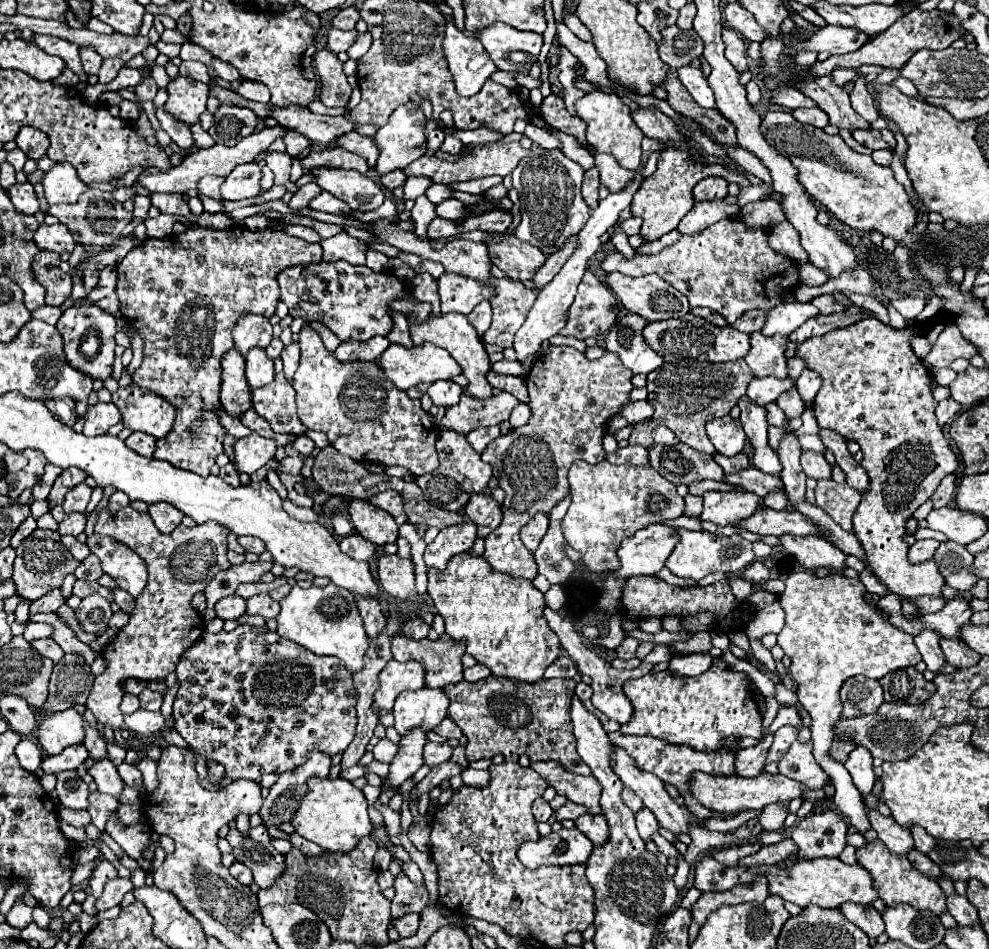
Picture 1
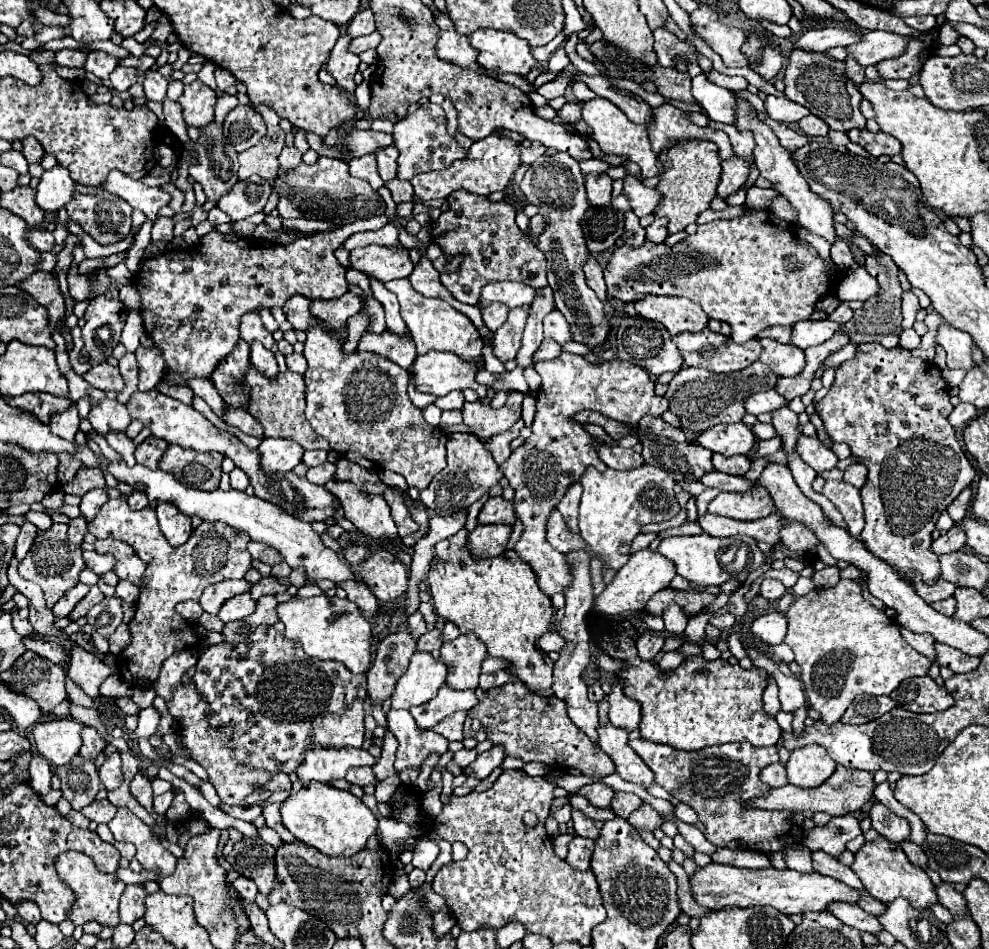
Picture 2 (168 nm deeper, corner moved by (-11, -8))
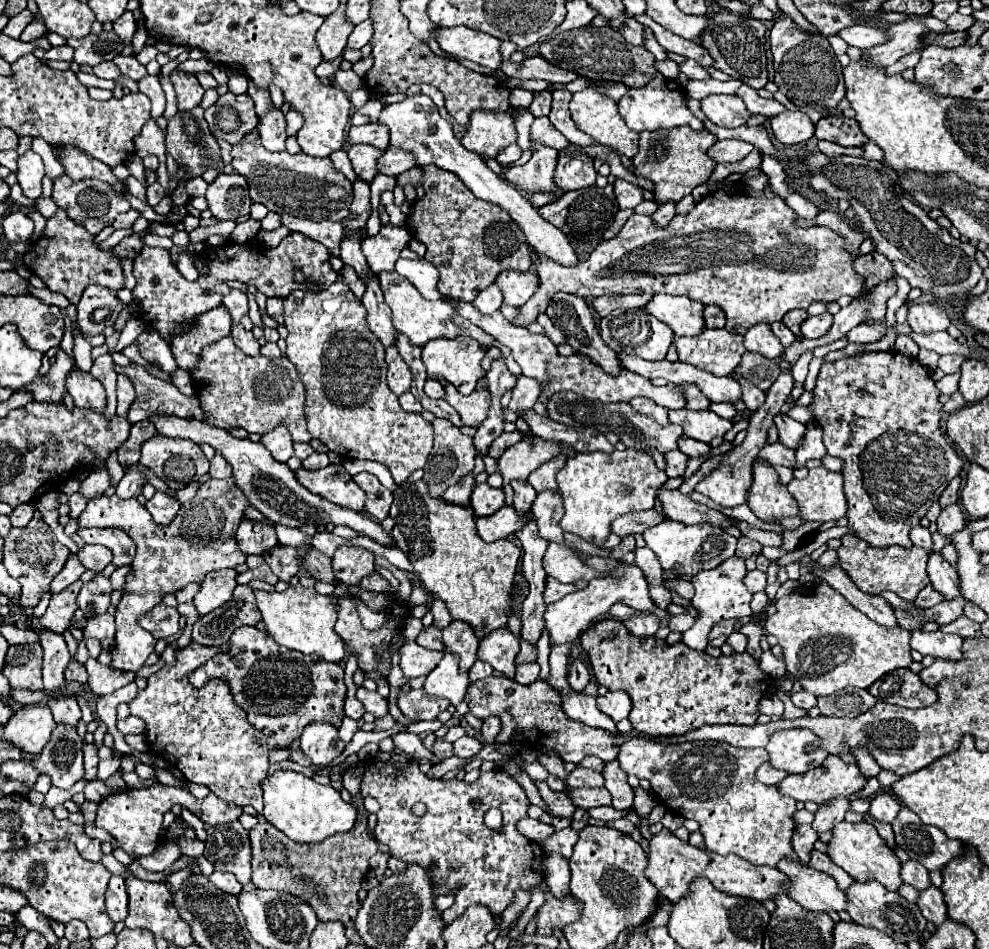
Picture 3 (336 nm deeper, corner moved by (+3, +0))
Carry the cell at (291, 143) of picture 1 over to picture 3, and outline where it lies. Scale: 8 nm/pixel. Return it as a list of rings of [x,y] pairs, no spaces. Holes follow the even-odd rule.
[[[290,110],[290,112],[286,114],[286,122],[288,122],[286,134],[288,134],[288,136],[294,136],[294,134],[298,132],[298,128],[302,128],[302,116],[300,116],[300,112]]]

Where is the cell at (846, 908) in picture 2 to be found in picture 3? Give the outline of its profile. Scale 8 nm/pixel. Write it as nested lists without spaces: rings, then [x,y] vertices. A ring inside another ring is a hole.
[[[786,858],[778,868],[790,878],[790,892],[802,908],[814,912],[842,912],[846,910],[846,894],[838,890],[832,876],[808,868],[802,862]]]

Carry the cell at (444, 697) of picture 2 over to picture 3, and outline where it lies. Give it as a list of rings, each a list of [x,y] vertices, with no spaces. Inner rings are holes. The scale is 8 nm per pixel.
[[[444,652],[444,658],[440,660],[440,664],[426,676],[424,694],[446,698],[456,706],[464,700],[468,684],[470,684],[468,676],[458,672],[458,656]]]

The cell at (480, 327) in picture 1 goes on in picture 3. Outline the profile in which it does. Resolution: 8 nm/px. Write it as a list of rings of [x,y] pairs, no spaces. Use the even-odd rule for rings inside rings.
[[[492,284],[488,288],[484,288],[476,298],[474,298],[474,308],[480,312],[480,314],[492,314],[496,312],[500,306],[502,306],[502,292]]]

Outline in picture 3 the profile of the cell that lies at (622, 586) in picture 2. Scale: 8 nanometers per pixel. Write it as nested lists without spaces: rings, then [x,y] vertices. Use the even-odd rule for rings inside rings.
[[[620,560],[618,566],[610,572],[606,572],[604,578],[594,578],[588,582],[588,586],[584,590],[576,590],[558,602],[552,602],[546,606],[544,618],[546,618],[546,628],[550,632],[550,644],[564,644],[564,642],[578,640],[580,632],[584,632],[590,622],[604,616],[616,602],[628,604],[628,606],[638,608],[638,610],[652,612],[659,619],[667,618],[670,620],[673,617],[666,610],[655,606],[654,602],[650,600],[644,570],[638,564],[626,564]]]

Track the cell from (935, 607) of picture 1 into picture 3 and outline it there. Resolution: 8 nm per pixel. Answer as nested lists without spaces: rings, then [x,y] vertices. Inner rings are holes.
[[[928,584],[926,588],[922,588],[922,590],[920,590],[920,594],[916,596],[916,600],[914,600],[914,602],[916,602],[920,608],[930,608],[930,606],[936,606],[938,602],[942,602],[942,600],[944,600],[944,598],[942,598],[942,594],[940,594],[940,592],[936,592],[936,590]]]

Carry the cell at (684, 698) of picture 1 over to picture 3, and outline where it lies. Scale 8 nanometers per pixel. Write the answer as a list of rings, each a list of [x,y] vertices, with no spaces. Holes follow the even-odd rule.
[[[604,618],[600,622],[590,624],[582,636],[580,644],[590,658],[596,682],[606,686],[608,690],[624,690],[632,698],[632,710],[628,720],[632,722],[636,732],[644,732],[656,738],[682,736],[706,724],[746,724],[754,726],[760,712],[758,700],[764,696],[762,684],[770,684],[772,680],[758,668],[758,662],[742,652],[732,656],[712,658],[706,652],[698,652],[688,648],[684,642],[676,642],[672,646],[658,642],[654,636],[636,638],[626,632],[624,624],[614,618]]]

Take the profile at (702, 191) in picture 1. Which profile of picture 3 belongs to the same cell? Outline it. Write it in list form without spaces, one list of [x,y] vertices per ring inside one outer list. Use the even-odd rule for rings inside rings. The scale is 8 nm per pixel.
[[[718,140],[708,150],[708,156],[716,164],[732,164],[732,162],[744,160],[752,150],[754,150],[754,146],[748,142],[742,142],[742,140]]]

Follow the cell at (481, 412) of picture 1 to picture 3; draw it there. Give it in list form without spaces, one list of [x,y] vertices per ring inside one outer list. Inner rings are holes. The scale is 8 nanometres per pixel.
[[[448,384],[444,400],[460,414],[464,426],[478,428],[488,416],[492,396],[488,390],[474,390],[470,396],[464,396],[452,384]]]

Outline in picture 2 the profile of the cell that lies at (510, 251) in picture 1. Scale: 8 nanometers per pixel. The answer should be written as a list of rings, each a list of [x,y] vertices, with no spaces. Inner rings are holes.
[[[456,190],[448,198],[448,210],[440,214],[430,226],[430,238],[438,244],[446,258],[462,256],[456,272],[440,274],[442,286],[462,304],[476,306],[480,300],[480,288],[488,282],[516,280],[532,288],[548,286],[546,280],[546,258],[530,242],[526,234],[516,226],[516,210],[508,202],[490,202],[486,196],[476,196],[472,192]]]

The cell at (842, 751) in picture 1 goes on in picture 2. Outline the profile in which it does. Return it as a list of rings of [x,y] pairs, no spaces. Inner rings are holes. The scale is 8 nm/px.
[[[838,764],[836,772],[822,784],[816,788],[800,788],[800,786],[782,786],[782,788],[772,788],[770,796],[766,798],[756,798],[750,800],[748,806],[754,808],[762,808],[762,810],[792,810],[792,812],[826,812],[830,816],[844,816],[850,812],[860,810],[864,804],[868,804],[872,800],[872,790],[874,790],[874,780],[870,772],[864,770],[852,770],[852,768],[844,768]]]

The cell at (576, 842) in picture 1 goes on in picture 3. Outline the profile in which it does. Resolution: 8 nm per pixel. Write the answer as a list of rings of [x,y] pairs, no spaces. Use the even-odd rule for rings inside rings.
[[[564,828],[564,830],[554,832],[550,838],[546,838],[546,840],[542,842],[542,848],[544,848],[546,852],[558,852],[558,854],[562,854],[564,858],[570,858],[576,840],[578,840],[578,832],[572,830],[572,828]]]

